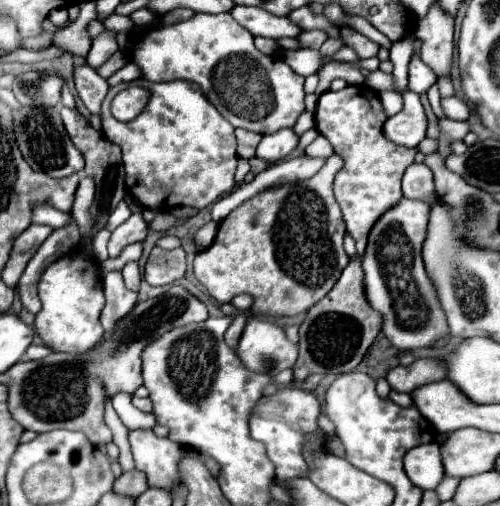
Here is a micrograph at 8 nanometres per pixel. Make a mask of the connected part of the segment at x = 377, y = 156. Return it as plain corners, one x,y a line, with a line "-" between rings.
346,86
340,92
324,92
318,98
316,128
326,136
336,154
344,158
344,168
334,178
334,196
342,208
346,232
354,238
358,254
366,248
366,232
370,232
380,212
402,198
400,180
404,170
414,162
416,148
404,148
388,142
382,136
386,114
374,90
360,90
360,86

